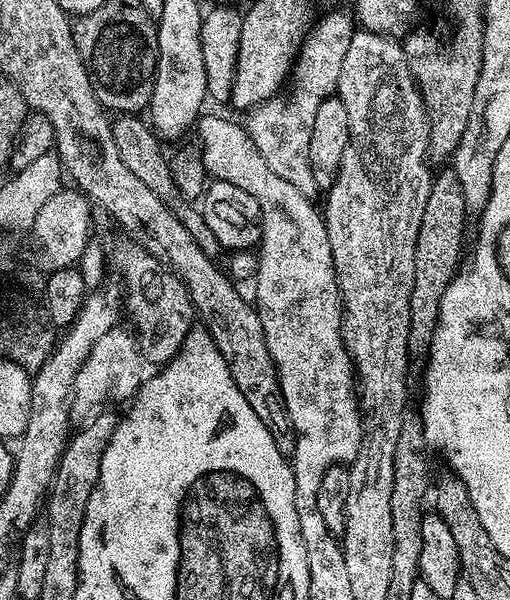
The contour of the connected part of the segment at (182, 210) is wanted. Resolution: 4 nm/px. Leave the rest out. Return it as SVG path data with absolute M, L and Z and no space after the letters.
M121 114L112 121L112 134L115 144L119 148L119 156L126 164L127 170L134 174L135 178L141 179L150 191L154 192L155 198L159 198L165 208L171 210L179 222L186 227L187 232L197 245L203 250L203 254L217 258L222 255L221 243L211 234L211 226L203 218L200 209L186 199L178 186L175 185L173 172L170 170L168 159L163 156L159 146L160 139L153 131L152 127L142 118L135 114Z

